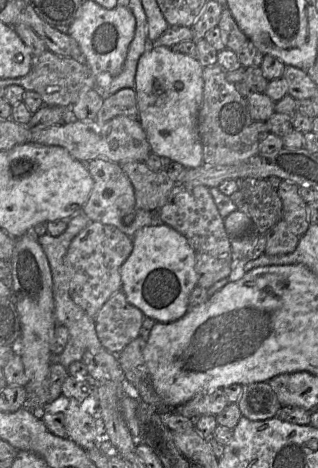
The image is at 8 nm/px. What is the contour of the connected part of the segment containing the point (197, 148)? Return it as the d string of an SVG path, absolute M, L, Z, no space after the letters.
M148 39L147 50L138 61L135 76L134 89L136 91L139 122L146 133L151 152L161 157L170 158L187 169L198 168L204 163L203 145L198 127L198 115L204 90L203 69L204 67L196 58L174 52L169 47L152 46Z

